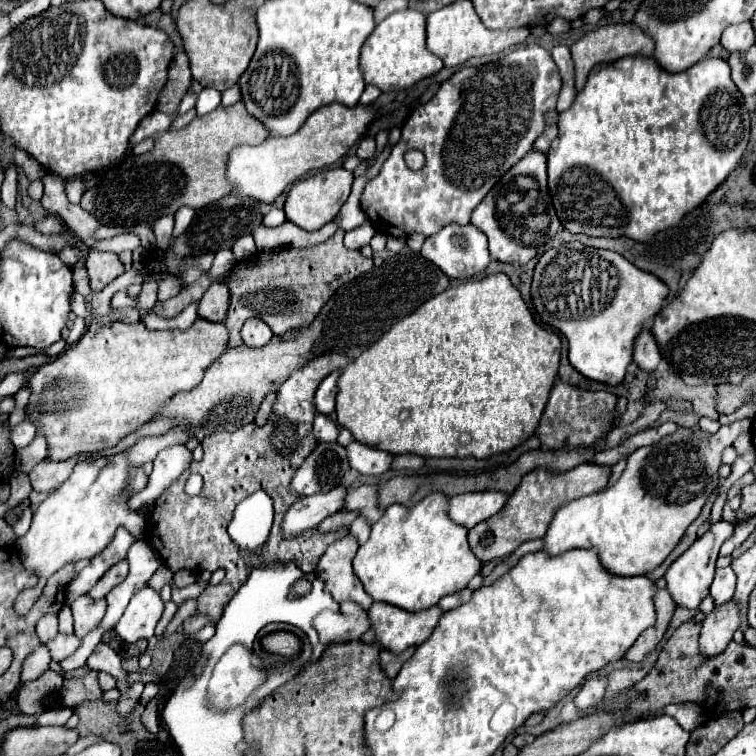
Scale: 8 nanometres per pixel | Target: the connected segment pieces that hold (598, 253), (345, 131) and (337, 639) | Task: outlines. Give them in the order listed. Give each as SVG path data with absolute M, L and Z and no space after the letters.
M581 242L547 250L533 274L531 300L547 326L567 338L571 366L589 380L617 386L627 366L635 336L653 318L667 298L669 288L611 250L597 250Z
M329 104L313 112L307 122L291 136L267 138L257 146L233 148L225 168L225 176L233 186L231 194L263 204L273 204L289 184L299 180L309 170L331 166L341 156L347 155L347 150L360 139L371 118L373 110L367 106L357 104L355 108L347 108L343 104Z
M341 602L339 612L325 610L313 622L323 646L359 640L369 630L367 612L355 602Z

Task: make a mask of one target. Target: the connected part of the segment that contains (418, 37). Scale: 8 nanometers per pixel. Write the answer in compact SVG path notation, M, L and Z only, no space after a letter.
M411 8L389 14L381 24L375 26L361 48L363 78L367 84L373 84L383 92L411 88L419 80L437 74L441 68L441 58L425 48L425 16Z

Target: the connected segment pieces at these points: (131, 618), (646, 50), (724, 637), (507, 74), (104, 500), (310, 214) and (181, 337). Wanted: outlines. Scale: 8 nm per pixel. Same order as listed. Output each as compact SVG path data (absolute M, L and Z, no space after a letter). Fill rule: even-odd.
M143 588L131 598L125 614L115 626L115 632L127 644L133 644L141 638L149 640L155 632L155 624L159 622L161 614L163 600L159 598L159 592L155 592L153 588Z
M607 24L601 26L599 30L583 36L579 42L575 42L571 46L571 54L573 54L573 62L575 62L575 90L583 90L589 72L597 66L597 64L611 64L619 58L625 56L651 56L653 54L653 40L643 34L639 28L635 28L633 24Z
M731 600L725 606L717 606L701 622L701 634L699 634L701 656L703 658L719 656L733 640L737 628L739 628L739 612L735 602Z
M527 44L497 62L483 66L467 66L455 72L441 84L439 92L427 102L415 108L415 136L403 134L399 144L385 160L379 174L367 182L361 194L361 208L369 216L371 224L389 236L407 238L415 232L433 236L447 224L469 224L473 208L487 196L487 192L499 182L499 178L513 168L525 154L531 152L533 142L545 130L543 114L555 108L561 90L561 74L551 58L551 52L539 44ZM409 148L417 148L425 154L427 162L421 170L407 168L403 154Z
M123 454L77 462L71 476L39 504L33 514L29 532L21 536L15 546L19 550L23 566L35 574L43 586L47 578L65 564L75 564L79 560L97 556L111 542L119 526L125 526L135 538L145 536L143 516L129 512L127 500L121 498L121 492L127 486L129 470L131 466Z
M329 168L305 180L299 180L287 194L287 202L285 202L287 220L303 230L319 230L339 214L341 206L347 202L351 184L353 184L353 172L345 168Z
M103 318L101 322L93 322L85 336L71 348L67 348L63 354L59 354L59 358L55 358L53 362L47 362L45 366L37 368L33 372L33 376L29 376L27 380L27 388L31 390L31 398L29 398L29 422L37 426L37 430L45 436L47 440L47 460L53 460L53 462L59 462L59 460L69 460L73 456L79 456L79 454L93 454L93 452L101 452L105 448L113 448L123 436L131 434L133 430L137 430L139 426L143 426L145 422L151 420L153 412L167 400L171 398L173 394L177 392L183 392L183 390L191 390L195 388L201 380L203 380L203 372L205 368L215 360L219 358L219 354L223 354L227 348L227 328L223 324L215 324L215 322L207 322L207 320L201 320L197 318L195 324L181 332L181 330L147 330L145 324L141 322L133 322L133 324L123 324L123 322L107 322L107 318Z

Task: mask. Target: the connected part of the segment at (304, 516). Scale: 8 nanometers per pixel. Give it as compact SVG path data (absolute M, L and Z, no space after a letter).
M337 486L327 494L301 498L299 502L295 502L283 516L281 538L293 538L307 530L317 528L327 516L343 508L343 494L345 494L345 488Z

